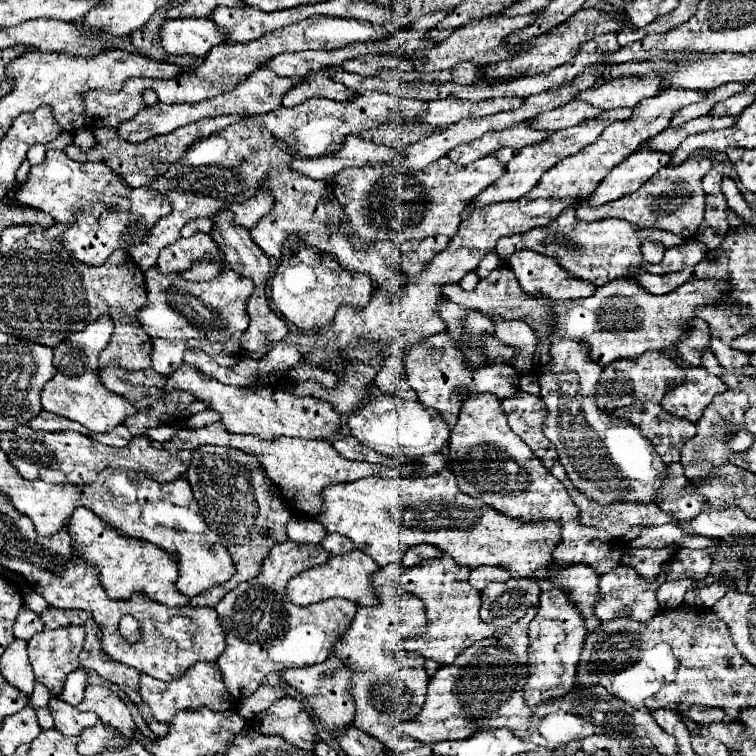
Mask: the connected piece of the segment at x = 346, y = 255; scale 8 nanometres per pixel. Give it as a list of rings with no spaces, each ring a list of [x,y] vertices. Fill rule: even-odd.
[[[367,91],[365,95],[357,95],[349,101],[307,99],[297,107],[279,107],[265,115],[245,117],[235,125],[229,125],[225,131],[217,131],[217,135],[197,141],[177,163],[169,165],[165,175],[157,175],[149,187],[159,195],[165,195],[173,209],[153,225],[153,231],[149,231],[149,239],[145,239],[145,243],[129,247],[127,253],[141,267],[141,271],[145,271],[157,263],[157,255],[163,247],[181,237],[181,227],[189,219],[213,219],[219,211],[229,209],[233,203],[241,203],[257,195],[257,187],[269,187],[269,193],[277,199],[277,203],[265,219],[257,221],[257,227],[249,229],[251,239],[269,257],[279,259],[287,235],[297,233],[309,247],[335,255],[345,269],[367,273],[375,287],[383,287],[391,291],[391,295],[401,295],[405,279],[401,279],[399,251],[395,245],[391,241],[381,241],[369,243],[365,249],[355,249],[351,233],[341,235],[341,227],[345,227],[345,213],[333,195],[331,183],[313,181],[305,175],[289,171],[289,159],[293,155],[321,157],[325,153],[333,153],[339,149],[345,135],[397,121],[399,115],[401,123],[411,121],[419,111],[425,111],[425,105],[425,101]]]

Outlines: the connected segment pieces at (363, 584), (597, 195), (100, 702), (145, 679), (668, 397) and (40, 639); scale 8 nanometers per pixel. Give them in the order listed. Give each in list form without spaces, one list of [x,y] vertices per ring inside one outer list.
[[[353,549],[351,553],[335,555],[327,563],[313,567],[313,569],[305,569],[297,577],[289,579],[287,597],[291,603],[303,605],[303,607],[313,605],[317,601],[331,599],[331,597],[349,599],[349,601],[357,603],[359,607],[373,607],[373,605],[377,605],[377,591],[373,587],[373,573],[377,573],[377,571],[379,571],[379,565],[373,559],[369,559],[369,555],[365,555],[359,549]]]
[[[643,147],[633,155],[629,155],[625,163],[619,163],[617,167],[613,167],[613,171],[609,171],[609,175],[597,185],[597,191],[589,195],[589,199],[581,199],[581,203],[577,205],[599,207],[623,195],[631,195],[661,167],[665,167],[669,159],[671,159],[669,153],[653,153]]]
[[[87,687],[83,705],[87,705],[87,711],[93,711],[105,725],[115,727],[119,735],[125,735],[127,739],[133,739],[135,723],[131,717],[131,711],[127,705],[107,687]]]
[[[199,661],[195,663],[181,679],[177,681],[161,681],[161,679],[153,679],[149,675],[141,675],[141,687],[139,687],[141,699],[151,707],[153,717],[159,719],[161,723],[171,723],[175,713],[181,709],[195,709],[195,707],[209,707],[213,711],[223,711],[223,709],[233,709],[235,707],[235,699],[229,695],[229,691],[223,685],[221,679],[221,671],[217,669],[215,663],[209,661]]]
[[[687,367],[685,383],[669,387],[661,401],[661,407],[667,413],[697,423],[711,399],[717,393],[723,393],[725,389],[727,385],[717,375],[711,375],[705,367]]]
[[[77,625],[77,627],[59,627],[59,629],[53,629],[53,631],[45,629],[37,635],[33,635],[33,639],[27,641],[29,661],[33,665],[35,679],[39,683],[43,683],[51,691],[51,695],[59,695],[67,675],[71,671],[79,669],[79,651],[83,649],[83,641],[85,641],[85,629],[81,625]]]

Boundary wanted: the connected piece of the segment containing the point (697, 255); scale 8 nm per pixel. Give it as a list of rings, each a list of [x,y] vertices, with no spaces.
[[[689,239],[681,247],[667,249],[661,263],[651,264],[643,260],[643,267],[651,274],[665,275],[665,273],[675,273],[675,271],[681,271],[681,269],[685,269],[689,265],[699,263],[703,259],[705,251],[707,251],[707,247],[701,241]]]

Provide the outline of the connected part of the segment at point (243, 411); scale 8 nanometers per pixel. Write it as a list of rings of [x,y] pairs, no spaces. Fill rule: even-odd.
[[[183,363],[175,373],[167,375],[167,383],[163,387],[169,391],[187,391],[195,399],[205,401],[205,405],[221,415],[221,421],[227,431],[257,435],[261,439],[275,439],[279,435],[287,437],[303,437],[303,439],[327,439],[341,425],[341,415],[333,411],[331,403],[325,403],[317,397],[295,397],[283,385],[269,385],[261,389],[245,389],[235,385],[219,383],[217,379],[205,377],[199,369]]]

